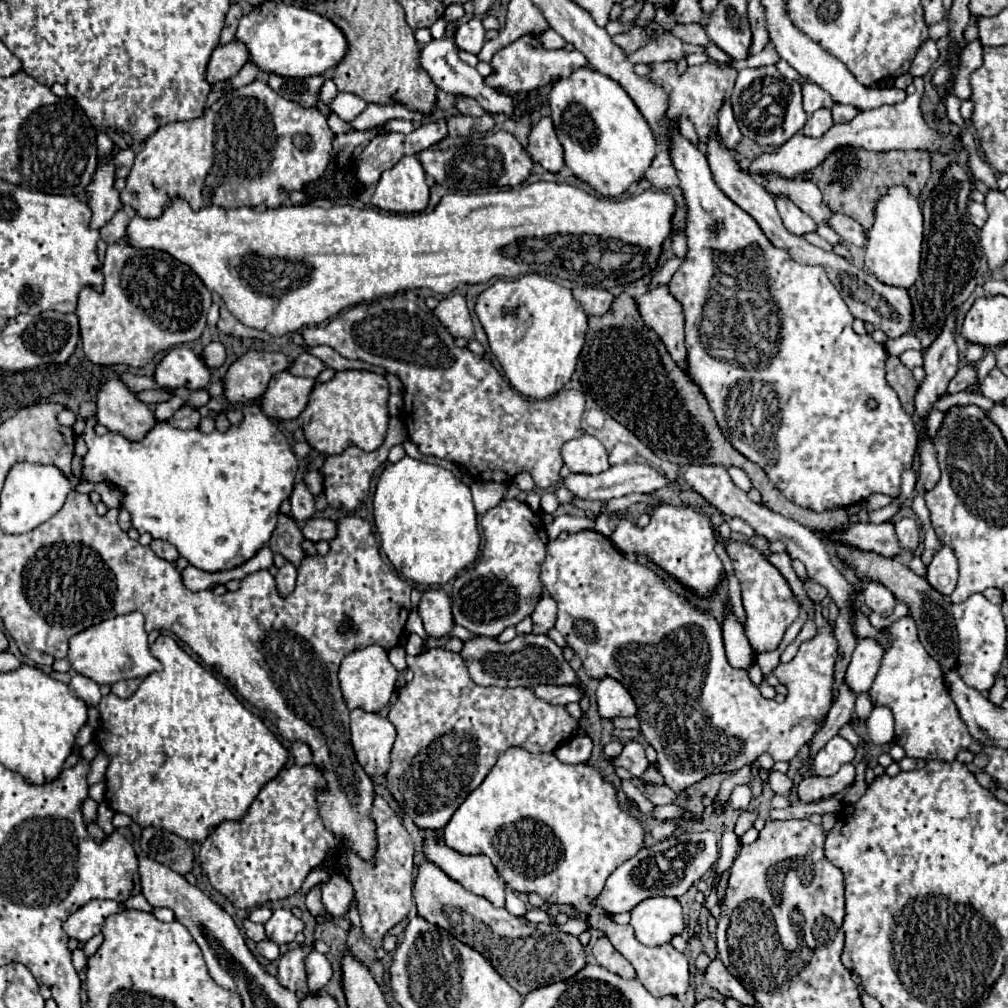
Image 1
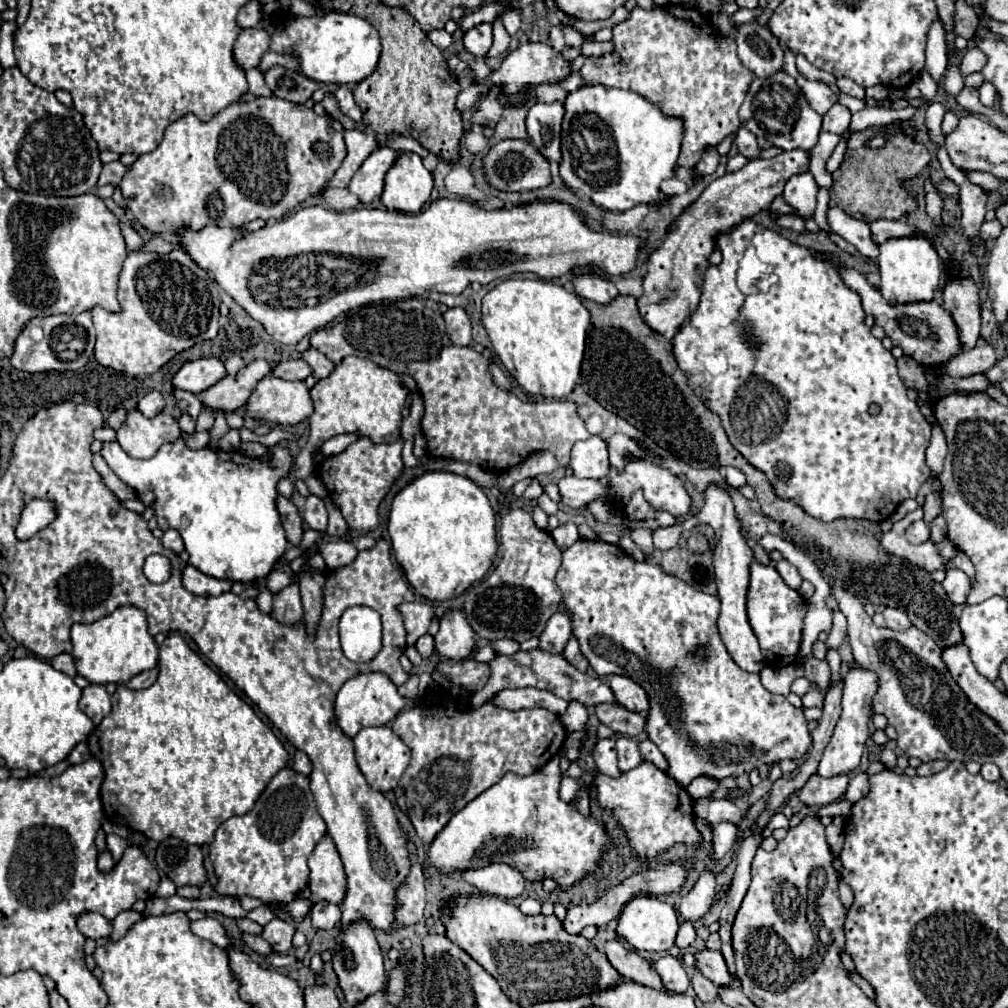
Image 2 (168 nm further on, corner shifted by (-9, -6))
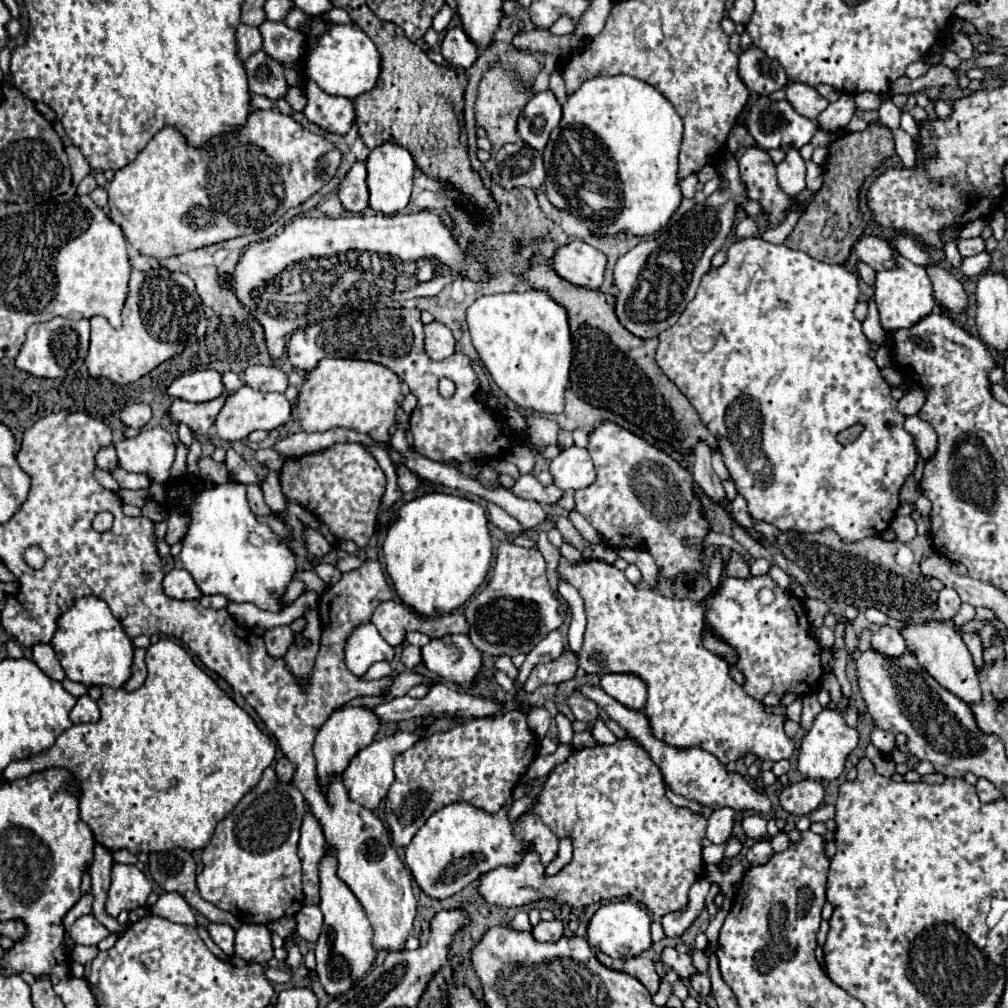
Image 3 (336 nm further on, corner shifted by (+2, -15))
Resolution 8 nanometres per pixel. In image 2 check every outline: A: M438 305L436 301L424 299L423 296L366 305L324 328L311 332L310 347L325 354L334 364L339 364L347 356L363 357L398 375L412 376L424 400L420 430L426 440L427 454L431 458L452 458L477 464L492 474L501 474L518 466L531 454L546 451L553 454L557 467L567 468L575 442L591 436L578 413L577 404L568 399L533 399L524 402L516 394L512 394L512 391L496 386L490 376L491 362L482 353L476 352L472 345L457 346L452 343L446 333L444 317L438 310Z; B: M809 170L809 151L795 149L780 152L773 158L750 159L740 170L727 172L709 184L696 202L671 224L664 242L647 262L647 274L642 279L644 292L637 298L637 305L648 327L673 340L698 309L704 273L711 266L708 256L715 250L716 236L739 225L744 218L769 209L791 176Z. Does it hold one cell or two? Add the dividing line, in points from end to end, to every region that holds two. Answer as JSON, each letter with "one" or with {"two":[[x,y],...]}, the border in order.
{"A":"one","B":"one"}

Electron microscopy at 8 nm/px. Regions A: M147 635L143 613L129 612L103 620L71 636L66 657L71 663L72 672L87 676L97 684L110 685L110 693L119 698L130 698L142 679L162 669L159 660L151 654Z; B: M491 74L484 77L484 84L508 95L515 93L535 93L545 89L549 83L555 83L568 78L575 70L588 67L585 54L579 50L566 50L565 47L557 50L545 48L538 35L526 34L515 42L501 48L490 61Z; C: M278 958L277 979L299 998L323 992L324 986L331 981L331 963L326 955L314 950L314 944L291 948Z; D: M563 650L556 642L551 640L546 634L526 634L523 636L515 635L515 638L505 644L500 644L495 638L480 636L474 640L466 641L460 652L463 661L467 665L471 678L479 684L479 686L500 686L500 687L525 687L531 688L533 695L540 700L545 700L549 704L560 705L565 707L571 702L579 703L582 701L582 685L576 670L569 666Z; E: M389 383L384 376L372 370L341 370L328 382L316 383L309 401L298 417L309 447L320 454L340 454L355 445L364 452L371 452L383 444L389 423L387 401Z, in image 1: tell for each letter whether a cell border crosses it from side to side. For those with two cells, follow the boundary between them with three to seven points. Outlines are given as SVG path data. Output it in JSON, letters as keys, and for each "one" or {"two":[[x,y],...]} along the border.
{"A":{"two":[[141,679],[138,677],[119,679],[110,685]]},"B":"one","C":{"two":[[313,949],[304,960],[308,990],[310,992]]},"D":{"two":[[580,688],[575,685],[537,684],[532,689]]},"E":"one"}

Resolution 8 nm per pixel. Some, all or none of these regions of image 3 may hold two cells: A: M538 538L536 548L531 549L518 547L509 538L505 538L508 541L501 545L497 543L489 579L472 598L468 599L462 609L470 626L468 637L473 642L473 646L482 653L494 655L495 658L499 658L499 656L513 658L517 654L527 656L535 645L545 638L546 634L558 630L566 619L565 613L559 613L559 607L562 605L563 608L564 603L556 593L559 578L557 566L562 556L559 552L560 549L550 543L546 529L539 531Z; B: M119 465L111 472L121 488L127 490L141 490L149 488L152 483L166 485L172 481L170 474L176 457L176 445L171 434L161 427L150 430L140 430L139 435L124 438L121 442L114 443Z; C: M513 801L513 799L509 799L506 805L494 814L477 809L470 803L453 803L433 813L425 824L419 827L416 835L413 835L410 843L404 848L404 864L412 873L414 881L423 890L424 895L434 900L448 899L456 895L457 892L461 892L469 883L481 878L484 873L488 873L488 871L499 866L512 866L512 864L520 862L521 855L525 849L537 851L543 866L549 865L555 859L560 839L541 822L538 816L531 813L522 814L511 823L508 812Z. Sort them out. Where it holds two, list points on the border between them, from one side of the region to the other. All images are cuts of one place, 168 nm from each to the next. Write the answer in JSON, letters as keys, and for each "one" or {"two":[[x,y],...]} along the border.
{"A":{"two":[[535,548],[544,558],[546,579],[549,586],[555,592]]},"B":{"two":[[118,467],[144,474],[152,482]]},"C":"one"}

